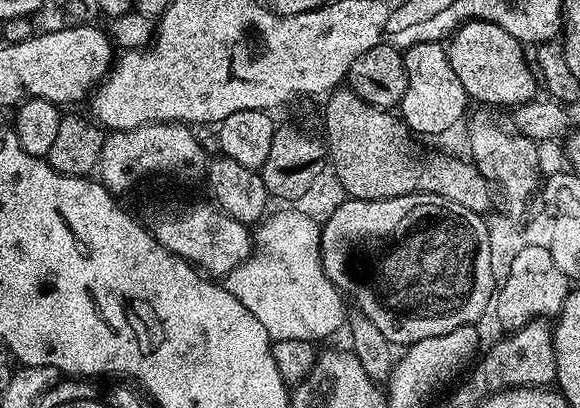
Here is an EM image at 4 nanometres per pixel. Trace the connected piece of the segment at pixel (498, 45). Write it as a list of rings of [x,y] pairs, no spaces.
[[[486,20],[465,21],[448,37],[447,51],[451,70],[455,70],[459,82],[463,82],[463,90],[470,101],[518,106],[532,101],[538,95],[539,80],[533,77],[529,69],[529,60],[525,57],[526,45],[497,24]]]

